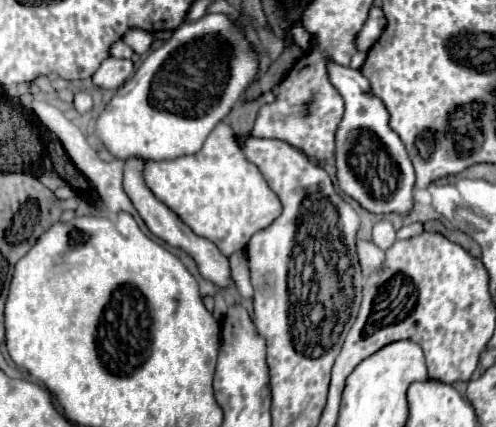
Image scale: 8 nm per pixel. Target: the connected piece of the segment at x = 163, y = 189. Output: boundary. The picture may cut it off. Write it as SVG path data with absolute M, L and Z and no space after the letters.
M224 121L214 127L198 153L174 161L146 161L144 179L164 205L196 235L210 239L226 257L246 249L252 235L270 227L282 213L282 201L270 191L258 167L244 157L232 127Z

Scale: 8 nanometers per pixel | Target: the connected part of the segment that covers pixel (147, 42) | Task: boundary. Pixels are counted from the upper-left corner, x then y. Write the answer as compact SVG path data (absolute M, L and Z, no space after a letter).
M130 29L130 31L124 33L122 41L124 41L126 45L130 45L138 55L142 55L142 53L146 53L146 51L150 49L150 45L152 45L154 39L152 39L152 33L148 33L148 31Z

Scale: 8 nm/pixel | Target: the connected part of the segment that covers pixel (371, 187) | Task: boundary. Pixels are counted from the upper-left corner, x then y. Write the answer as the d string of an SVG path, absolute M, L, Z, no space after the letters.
M326 59L330 83L344 99L344 117L336 135L336 169L340 189L370 213L408 213L412 207L414 169L398 135L388 127L388 111L382 101L368 95L368 79L354 69Z

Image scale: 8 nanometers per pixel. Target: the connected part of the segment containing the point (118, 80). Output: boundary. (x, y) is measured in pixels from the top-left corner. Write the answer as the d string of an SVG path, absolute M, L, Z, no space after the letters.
M108 57L100 63L98 71L92 75L92 83L100 89L118 89L132 73L134 73L132 61Z

